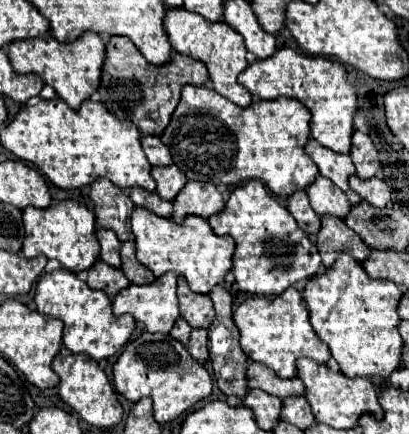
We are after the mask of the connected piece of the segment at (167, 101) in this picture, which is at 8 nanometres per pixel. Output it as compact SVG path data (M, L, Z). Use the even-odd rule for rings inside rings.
M111 37L107 41L107 57L103 65L103 77L99 85L101 101L107 109L121 117L129 119L137 125L143 135L161 135L171 121L171 113L181 97L183 85L205 85L209 81L207 67L197 59L175 53L173 61L161 67L155 67L145 61L145 57L137 51L137 47L127 37Z

